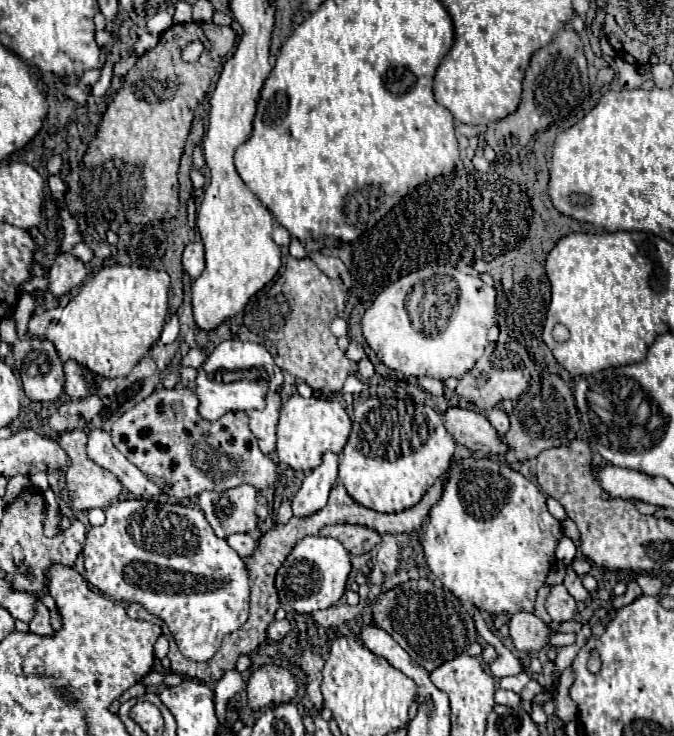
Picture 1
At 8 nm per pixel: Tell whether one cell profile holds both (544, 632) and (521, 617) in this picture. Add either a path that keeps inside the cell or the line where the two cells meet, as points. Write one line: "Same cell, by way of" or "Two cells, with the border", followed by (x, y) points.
Same cell, by way of (533, 621)

